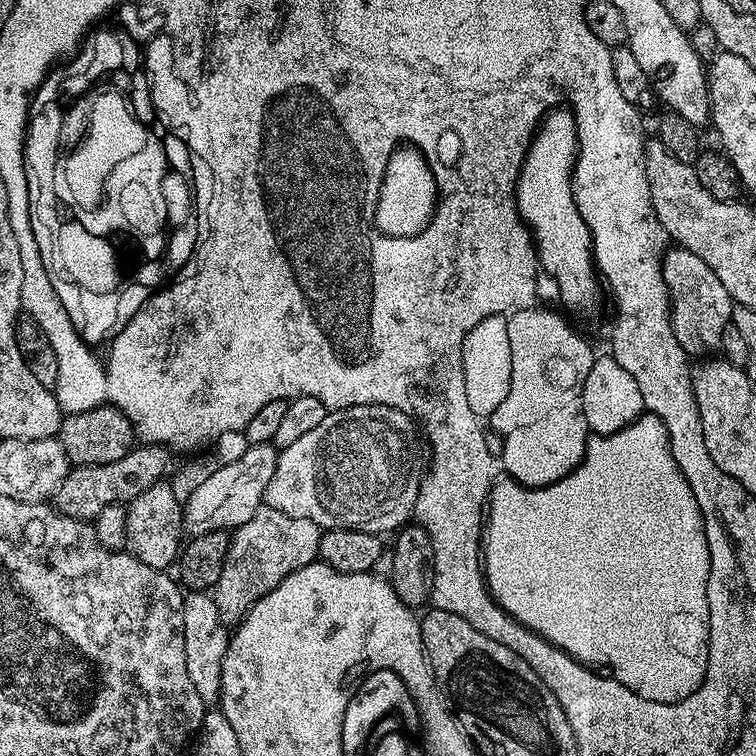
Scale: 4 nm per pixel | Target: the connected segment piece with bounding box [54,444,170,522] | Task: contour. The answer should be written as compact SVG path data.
M144 444L133 447L132 451L126 454L126 458L118 458L118 462L73 467L56 490L54 507L64 516L91 522L98 514L102 514L102 510L106 510L106 506L124 504L142 494L150 486L161 483L169 471L168 455L170 452L167 447Z

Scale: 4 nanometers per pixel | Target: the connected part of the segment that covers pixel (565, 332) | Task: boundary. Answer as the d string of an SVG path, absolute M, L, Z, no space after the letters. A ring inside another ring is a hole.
M558 320L558 326L552 326L554 330L558 328L558 340L556 342L550 342L548 344L548 338L544 338L544 344L538 344L538 346L528 346L526 348L526 344L524 344L524 348L518 348L516 346L516 350L514 350L514 364L510 364L510 372L508 372L508 388L506 388L506 394L504 394L504 398L496 404L496 410L494 410L494 414L490 416L490 424L496 424L496 428L504 434L504 438L506 438L506 464L508 464L508 468L516 474L516 478L518 478L518 482L514 482L512 484L540 484L540 482L548 482L548 480L554 480L554 478L558 478L560 474L564 474L576 460L578 460L578 456L580 456L580 452L582 452L582 448L588 444L588 438L590 436L594 436L594 434L599 434L597 428L594 428L588 420L586 420L586 416L582 414L582 404L584 404L584 394L586 394L586 384L588 384L588 380L590 380L590 374L594 372L594 366L592 366L592 352L588 352L588 348Z

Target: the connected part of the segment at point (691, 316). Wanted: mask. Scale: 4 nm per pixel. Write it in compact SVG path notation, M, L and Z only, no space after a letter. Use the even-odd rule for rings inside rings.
M672 246L662 257L664 281L668 287L670 301L670 319L674 338L678 338L678 346L690 358L708 358L720 352L722 346L722 330L732 322L734 301L732 295L718 282L718 274L698 258L690 250Z

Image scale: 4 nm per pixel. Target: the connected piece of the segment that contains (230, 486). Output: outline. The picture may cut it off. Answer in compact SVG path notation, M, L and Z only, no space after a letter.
M275 443L249 446L242 458L229 464L220 464L190 498L182 504L182 524L192 536L201 536L214 530L235 530L242 527L264 504L264 491L274 478L278 449Z

